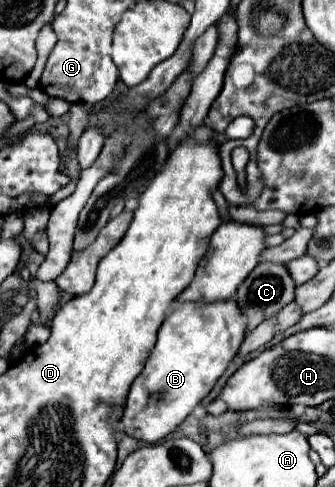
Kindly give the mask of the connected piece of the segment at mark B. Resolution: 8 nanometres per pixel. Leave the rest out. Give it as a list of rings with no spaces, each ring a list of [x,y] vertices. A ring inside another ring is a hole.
[[[234,299],[214,301],[214,303],[186,301],[186,303],[176,305],[174,311],[164,319],[164,323],[158,331],[158,341],[144,365],[144,371],[134,379],[134,383],[130,387],[124,415],[120,419],[120,423],[124,425],[124,433],[128,433],[130,437],[136,437],[136,439],[142,439],[146,443],[162,441],[212,391],[214,383],[222,377],[228,363],[238,353],[244,337],[246,337],[246,319]]]

